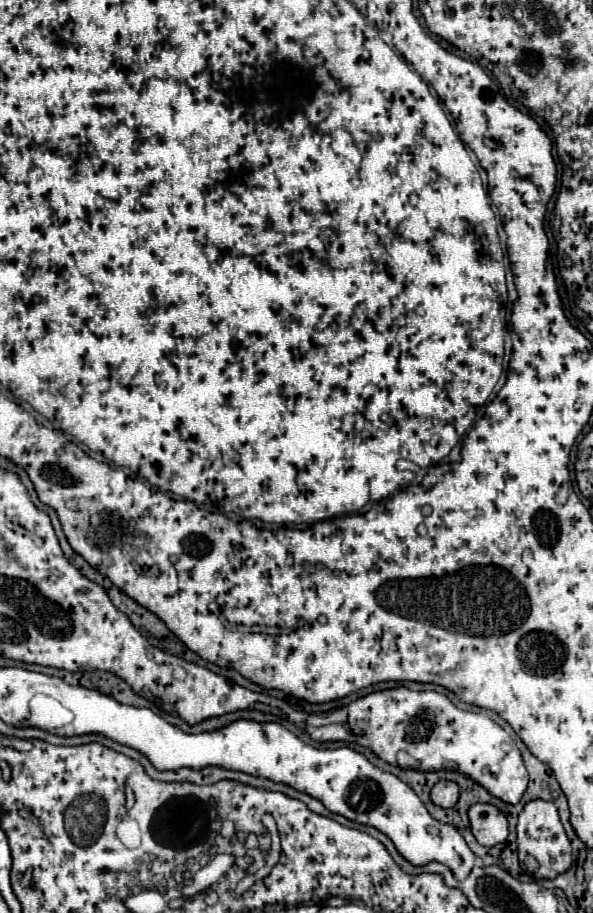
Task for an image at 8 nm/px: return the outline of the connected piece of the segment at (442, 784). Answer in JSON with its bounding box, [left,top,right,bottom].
[430,781,458,809]

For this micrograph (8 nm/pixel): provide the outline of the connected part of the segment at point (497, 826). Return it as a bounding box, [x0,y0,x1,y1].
[468,803,508,847]

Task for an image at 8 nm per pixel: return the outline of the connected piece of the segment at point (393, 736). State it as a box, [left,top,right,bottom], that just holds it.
[314,687,528,805]

